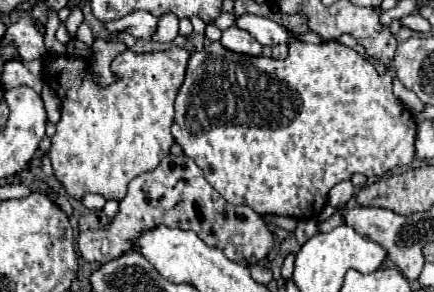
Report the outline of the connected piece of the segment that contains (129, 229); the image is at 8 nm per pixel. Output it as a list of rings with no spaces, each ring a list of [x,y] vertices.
[[[165,155],[155,171],[137,175],[127,189],[127,195],[119,201],[119,213],[107,227],[97,231],[85,231],[77,239],[77,251],[85,261],[107,263],[121,253],[137,249],[137,237],[157,225],[169,225],[171,229],[195,231],[209,247],[225,251],[231,261],[253,267],[267,257],[273,247],[273,235],[267,229],[261,215],[253,213],[247,205],[227,203],[203,177],[203,171],[193,159],[185,155]]]

